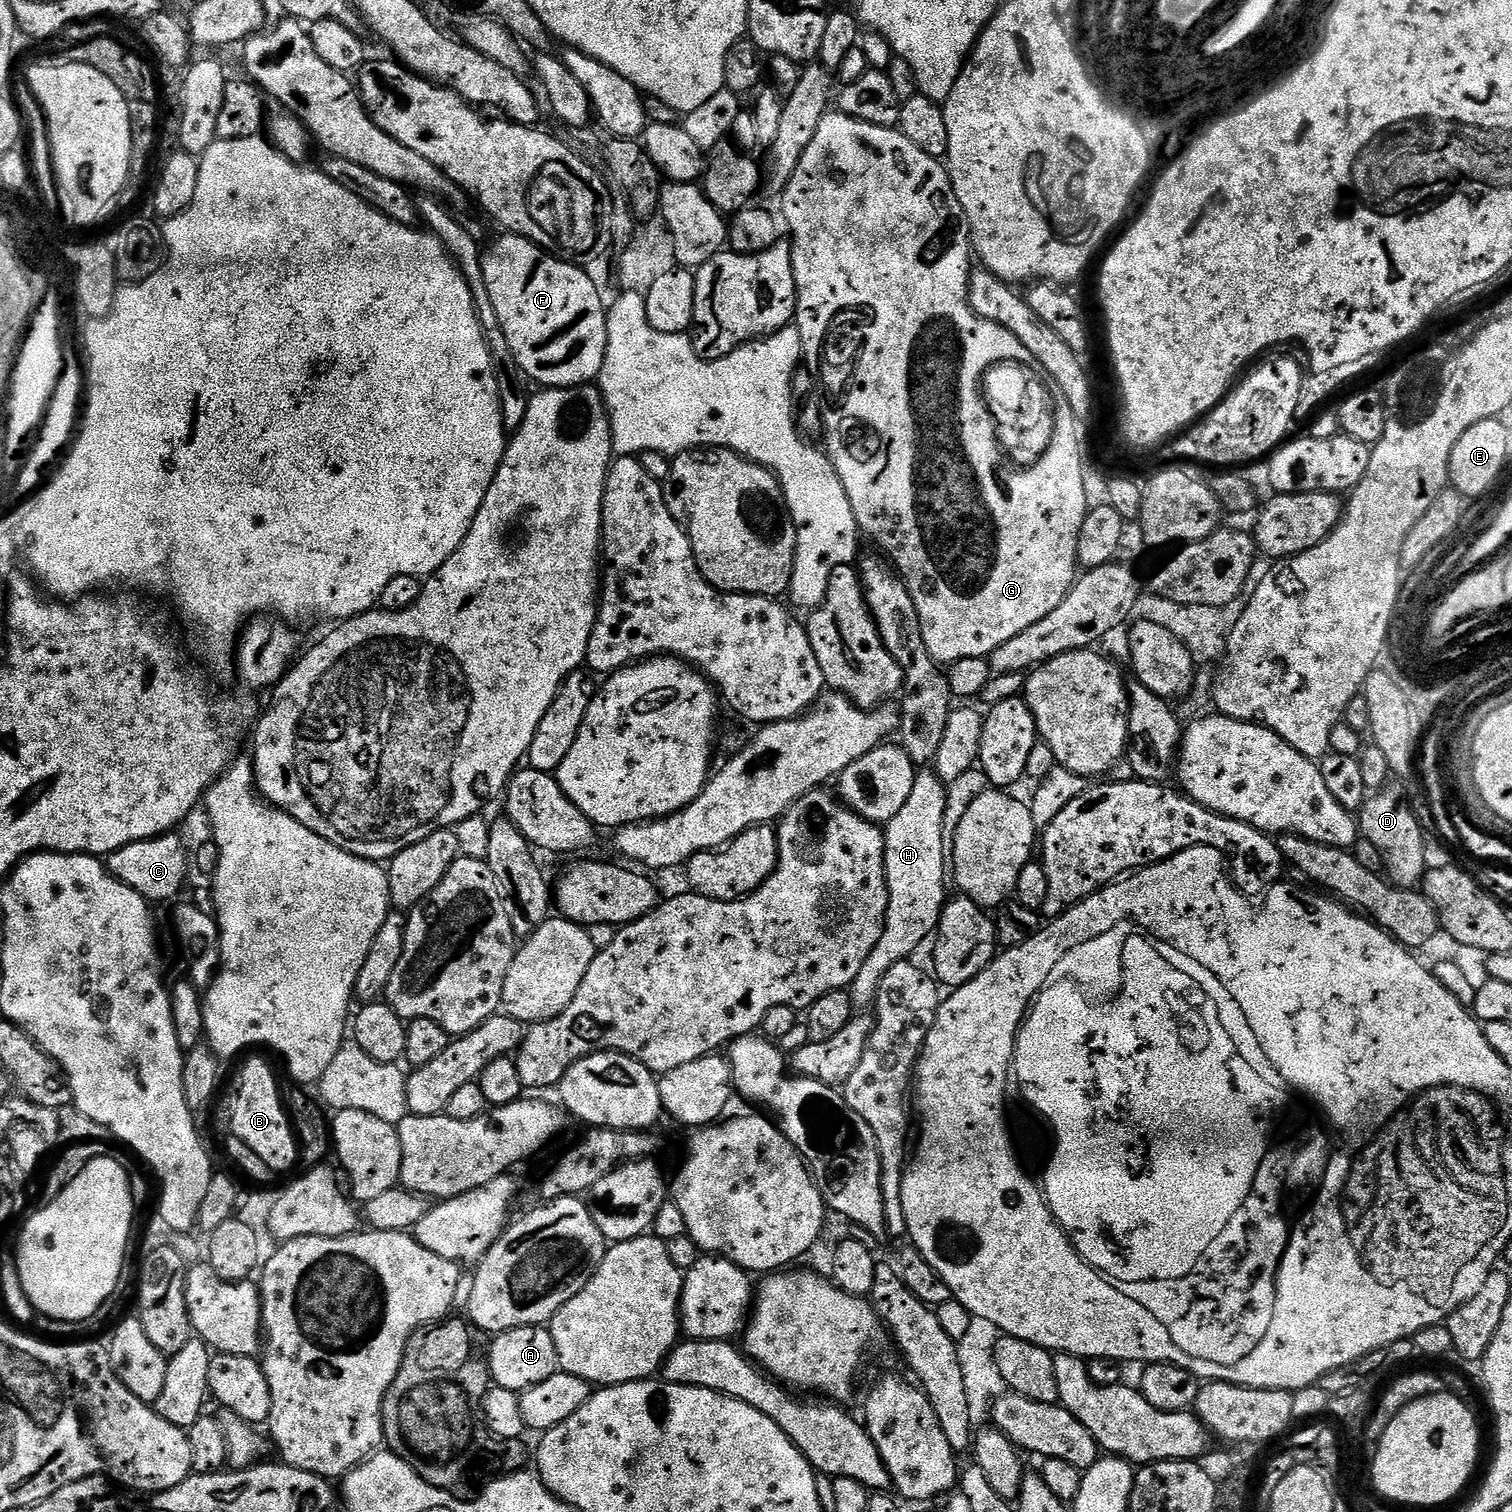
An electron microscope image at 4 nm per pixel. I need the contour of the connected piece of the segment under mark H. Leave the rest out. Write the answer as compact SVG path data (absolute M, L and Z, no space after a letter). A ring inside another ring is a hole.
M917 771L914 790L910 790L906 806L902 806L884 828L884 869L888 883L886 922L878 946L870 950L870 958L866 958L862 970L858 970L858 978L850 985L853 1009L871 1009L876 1002L878 986L882 986L882 978L886 978L890 966L909 959L913 955L911 952L940 927L940 915L946 903L942 828L947 792L948 784L935 771Z

